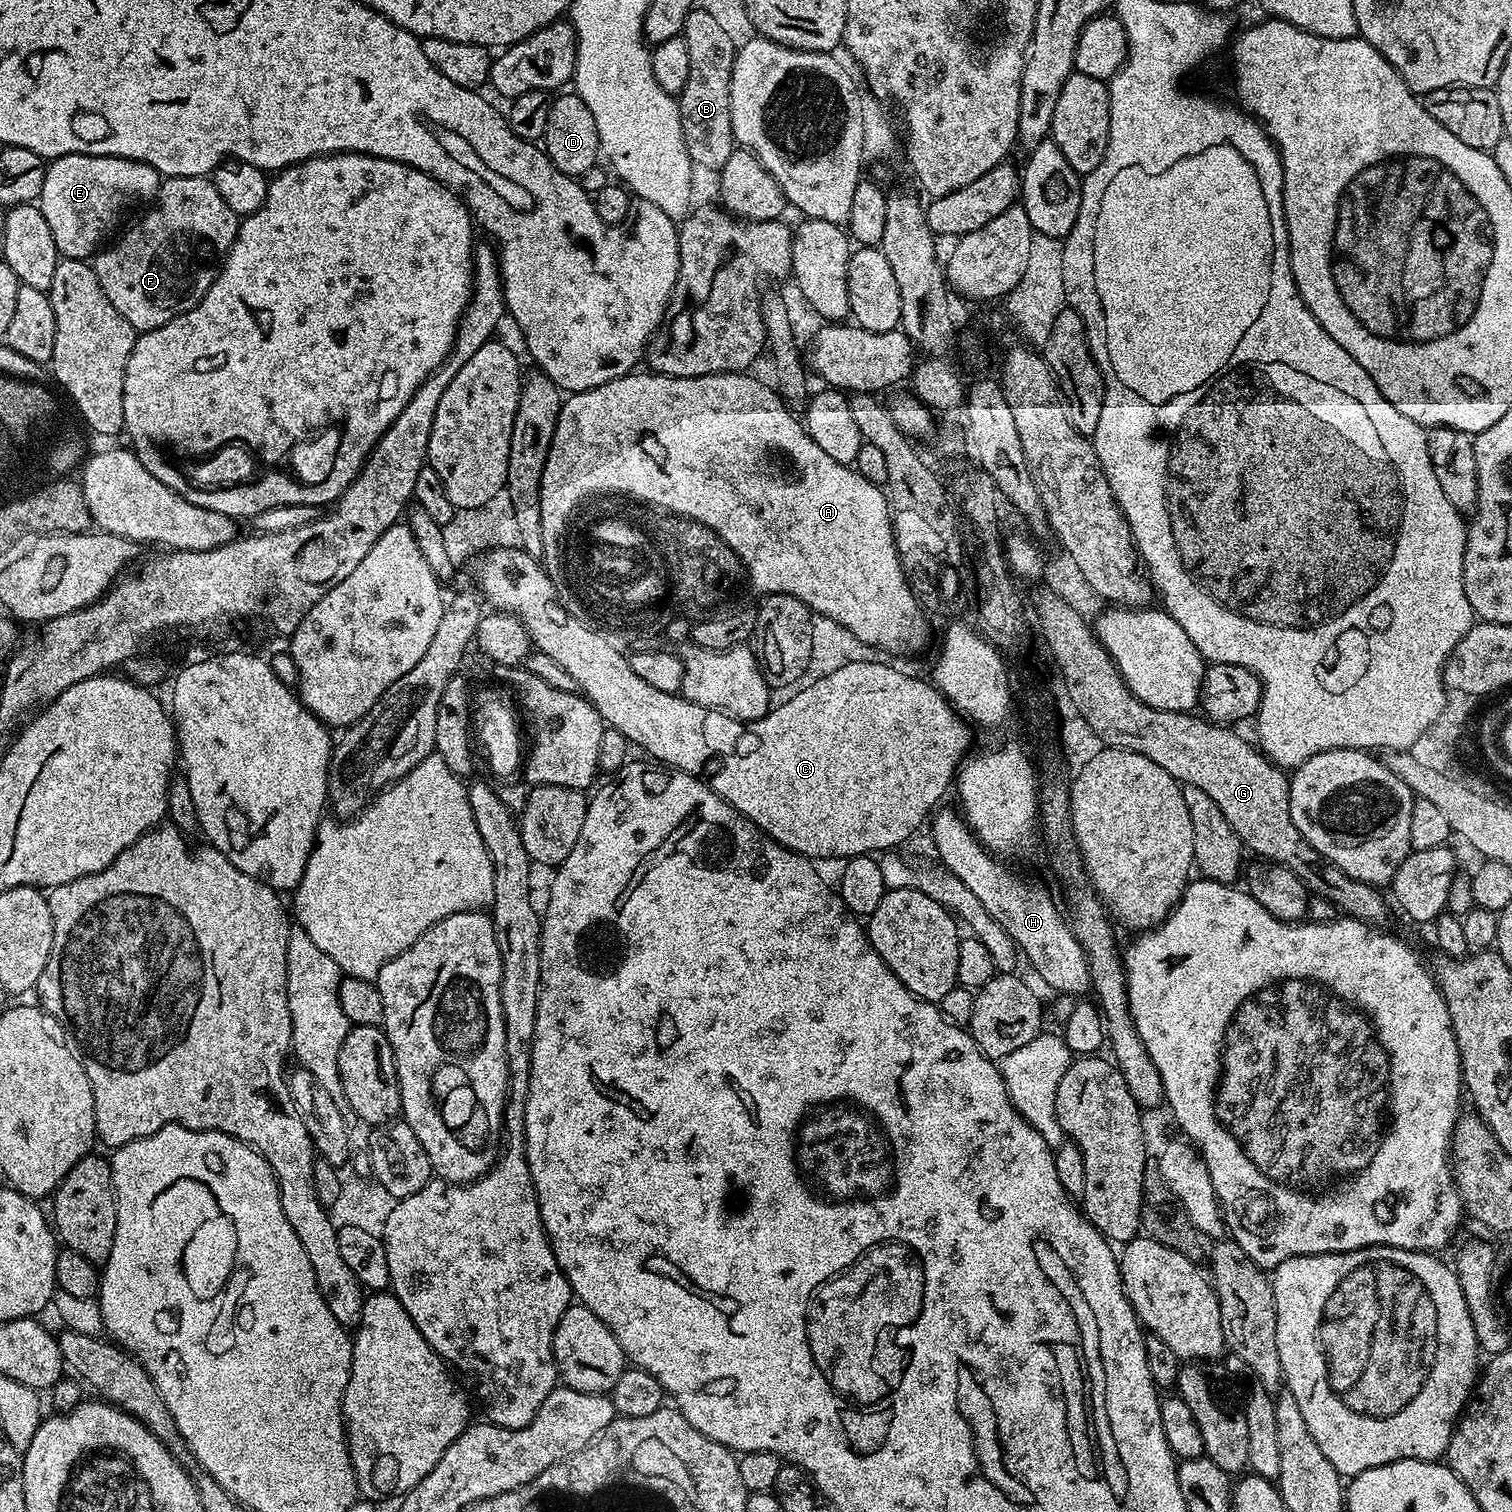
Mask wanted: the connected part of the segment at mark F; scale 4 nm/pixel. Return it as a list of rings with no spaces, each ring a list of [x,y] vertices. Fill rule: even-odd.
[[[208,176],[167,177],[148,210],[117,244],[109,243],[103,250],[97,251],[91,261],[106,298],[110,298],[114,310],[118,310],[118,314],[122,314],[122,318],[126,318],[126,322],[130,322],[137,333],[166,326],[166,322],[194,310],[194,306],[202,302],[206,290],[210,290],[220,273],[220,266],[230,246],[236,241],[241,222],[241,217],[236,216],[230,206],[226,206],[225,199],[218,194]]]

